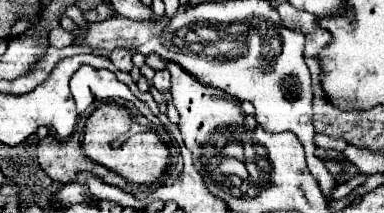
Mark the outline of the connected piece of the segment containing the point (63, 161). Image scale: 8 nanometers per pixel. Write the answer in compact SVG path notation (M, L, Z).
M52 135L44 137L38 143L38 163L52 181L58 181L62 185L72 183L82 171L92 171L94 177L100 177L108 185L116 185L130 193L138 191L138 185L122 179L118 173L102 167L100 163L86 159L76 137L66 143L54 139Z

